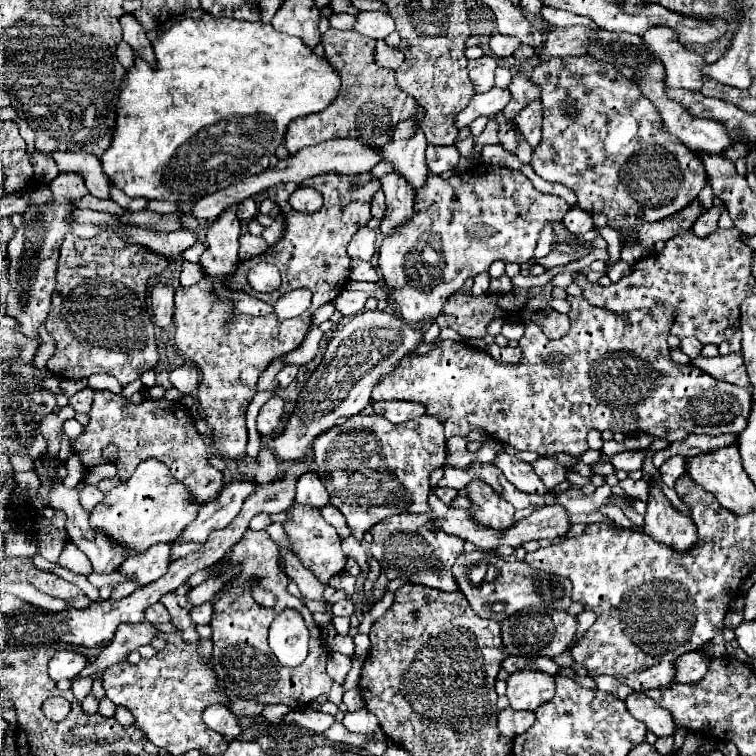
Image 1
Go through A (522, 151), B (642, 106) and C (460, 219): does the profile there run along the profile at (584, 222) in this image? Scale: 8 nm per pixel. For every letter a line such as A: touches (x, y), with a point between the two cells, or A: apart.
A: apart
B: touches (584, 209)
C: touches (565, 214)

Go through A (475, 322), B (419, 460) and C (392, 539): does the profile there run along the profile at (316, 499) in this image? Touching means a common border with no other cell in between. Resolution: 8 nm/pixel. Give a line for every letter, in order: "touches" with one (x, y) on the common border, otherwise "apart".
A: apart
B: touches (323, 486)
C: apart

